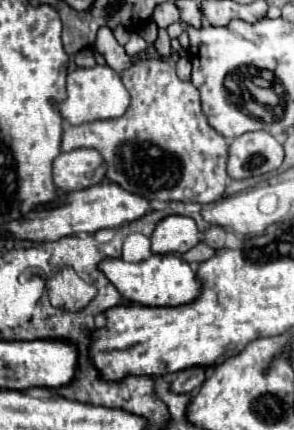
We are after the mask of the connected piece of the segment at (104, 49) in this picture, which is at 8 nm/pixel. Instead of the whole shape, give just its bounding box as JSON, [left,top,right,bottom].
[93,26,131,72]

